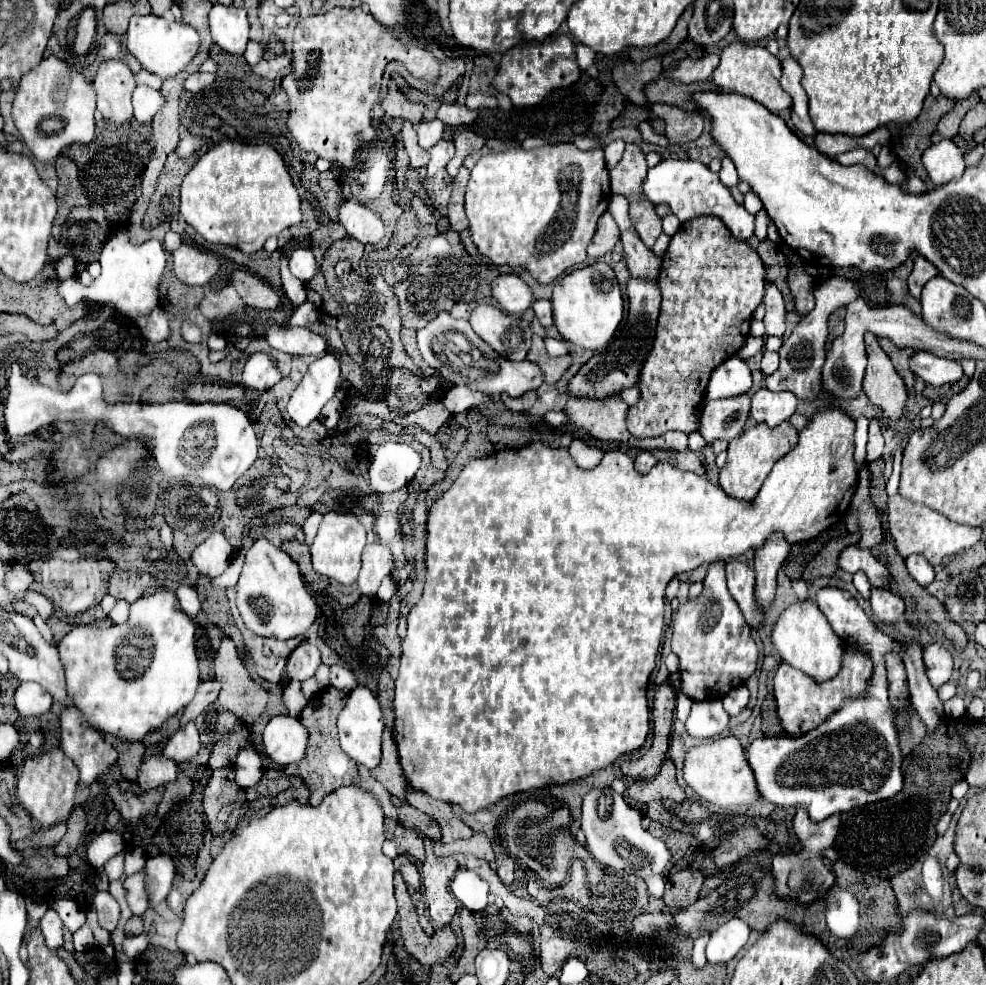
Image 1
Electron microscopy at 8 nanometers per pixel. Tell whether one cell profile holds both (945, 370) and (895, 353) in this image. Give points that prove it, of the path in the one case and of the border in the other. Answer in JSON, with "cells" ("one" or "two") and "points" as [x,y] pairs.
{"cells":"two","points":[[914,350],[913,356],[910,358],[909,361],[909,367],[911,368],[911,371],[916,375],[916,378],[918,380]]}

